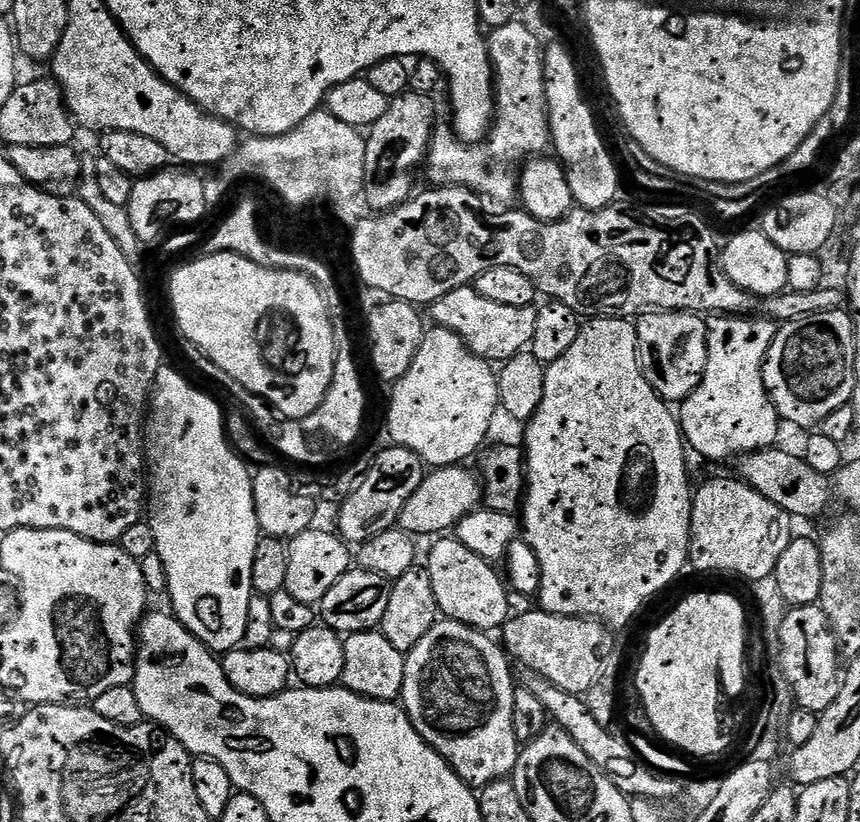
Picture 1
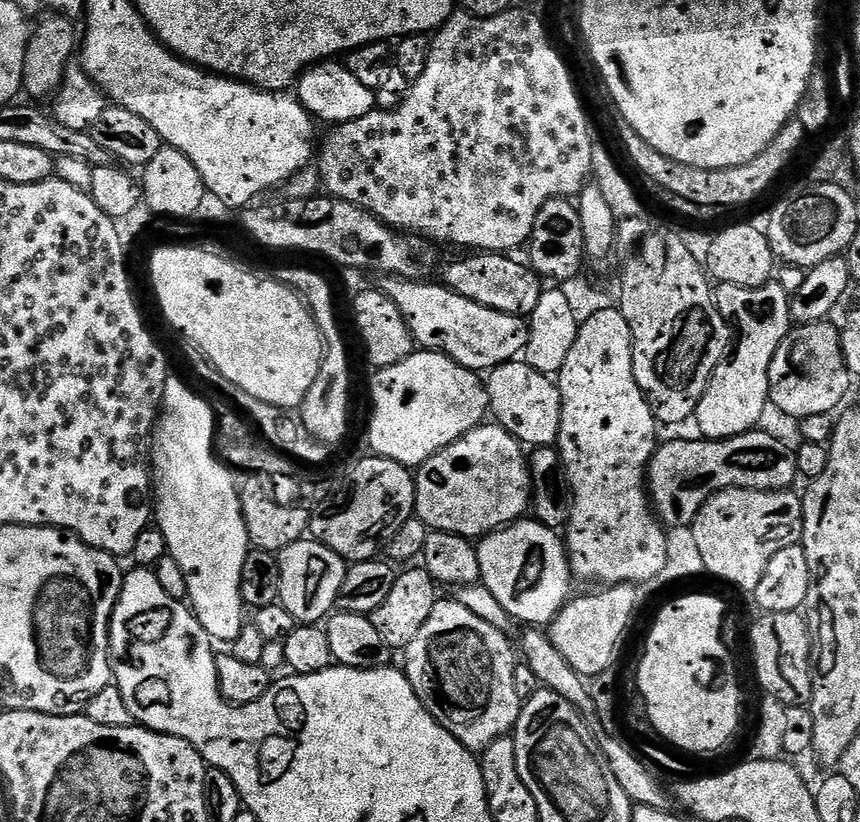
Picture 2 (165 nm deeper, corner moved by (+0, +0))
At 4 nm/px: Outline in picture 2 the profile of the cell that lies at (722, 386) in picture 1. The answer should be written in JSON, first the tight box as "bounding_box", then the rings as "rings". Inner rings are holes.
{"bounding_box":[694,282,794,440],"rings":[[[769,282],[763,284],[760,288],[717,283],[714,288],[714,299],[722,318],[728,321],[734,329],[734,347],[726,359],[718,362],[718,366],[696,407],[694,424],[700,427],[699,435],[701,437],[709,440],[729,440],[753,431],[759,425],[756,423],[763,418],[764,407],[767,409],[770,404],[768,398],[768,387],[770,386],[768,367],[778,350],[778,346],[792,331],[794,321],[790,293],[782,290],[782,286],[778,282]]]}

